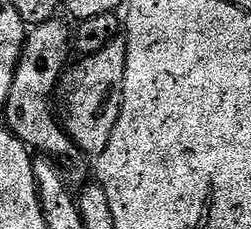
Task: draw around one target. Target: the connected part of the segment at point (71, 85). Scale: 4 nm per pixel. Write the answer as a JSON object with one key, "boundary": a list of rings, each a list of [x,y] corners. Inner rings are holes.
{"boundary":[[[116,39],[101,51],[76,60],[64,72],[57,86],[57,117],[63,130],[71,137],[84,155],[97,159],[109,147],[109,135],[117,127],[117,119],[123,102],[123,80],[125,79],[125,59],[127,42]]]}

